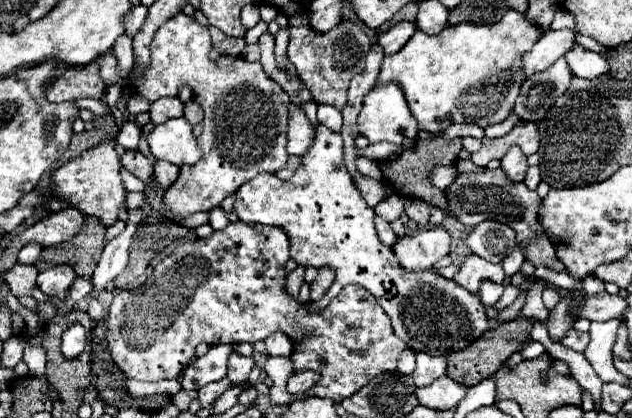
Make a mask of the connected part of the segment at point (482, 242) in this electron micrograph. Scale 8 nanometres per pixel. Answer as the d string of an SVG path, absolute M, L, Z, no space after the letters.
M483 221L475 225L473 231L467 235L465 243L475 255L491 263L501 263L507 255L513 253L517 245L515 231L497 221Z

